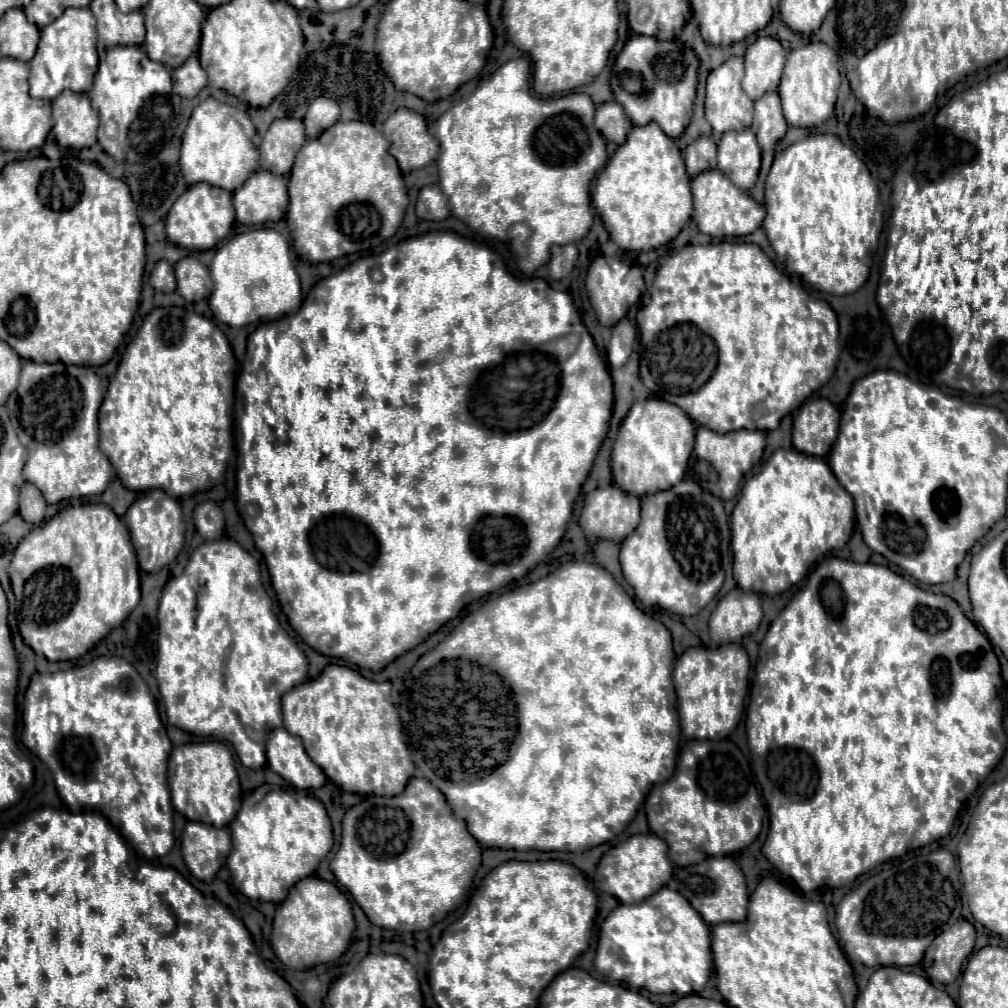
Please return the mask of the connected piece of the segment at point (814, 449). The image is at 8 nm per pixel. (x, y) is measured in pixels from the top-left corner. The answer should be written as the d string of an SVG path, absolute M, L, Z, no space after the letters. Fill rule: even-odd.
M810 399L794 417L792 443L802 453L826 457L838 437L838 423L840 411L828 399Z

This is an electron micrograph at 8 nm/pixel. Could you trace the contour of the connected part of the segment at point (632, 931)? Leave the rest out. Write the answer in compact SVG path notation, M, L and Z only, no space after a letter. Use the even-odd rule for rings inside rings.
M664 887L660 889L660 893L654 893L648 901L640 905L624 905L624 903L618 905L606 917L606 921L600 927L594 967L602 977L610 981L620 981L630 987L648 989L650 993L678 993L678 995L702 993L712 971L710 927L678 891Z

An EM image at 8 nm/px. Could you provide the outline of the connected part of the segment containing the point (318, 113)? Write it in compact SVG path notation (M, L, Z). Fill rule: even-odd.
M318 97L310 103L306 115L304 115L304 125L306 125L306 135L308 139L320 137L320 133L328 127L332 127L340 117L340 107L336 101L328 97Z

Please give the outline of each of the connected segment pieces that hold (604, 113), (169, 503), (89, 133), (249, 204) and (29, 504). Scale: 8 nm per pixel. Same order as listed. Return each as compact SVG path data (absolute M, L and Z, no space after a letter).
M616 101L604 103L596 109L594 125L606 141L616 143L616 145L622 145L626 141L628 131L632 129L632 123L628 121L628 117L624 117L622 105Z
M152 489L140 494L126 511L124 521L126 521L126 527L130 529L140 569L146 573L156 573L168 563L172 563L184 545L181 505L176 499L168 497L162 489Z
M64 91L52 101L52 135L58 147L84 149L96 143L98 113L92 109L86 93Z
M256 171L240 189L234 191L236 219L244 225L280 221L288 209L286 181L268 171Z
M26 483L22 487L22 491L20 491L20 511L18 513L28 523L34 523L34 525L42 523L44 513L46 513L46 501L44 501L40 489L36 489L36 485Z

